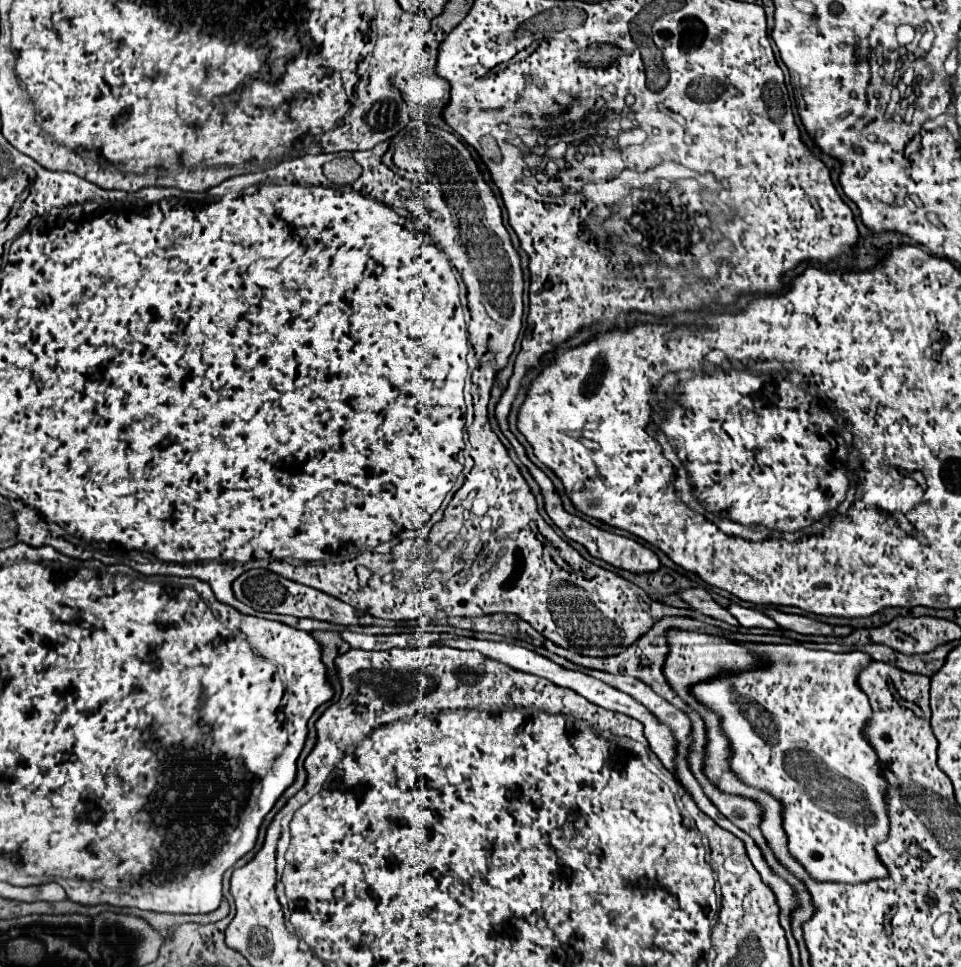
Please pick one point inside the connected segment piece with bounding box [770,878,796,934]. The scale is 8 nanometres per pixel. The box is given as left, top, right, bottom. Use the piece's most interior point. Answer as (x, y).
(784, 894)

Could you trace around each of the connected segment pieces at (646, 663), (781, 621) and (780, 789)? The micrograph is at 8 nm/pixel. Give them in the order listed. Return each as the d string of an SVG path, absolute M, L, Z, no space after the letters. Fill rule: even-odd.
M668 616L666 618L662 618L662 620L656 620L654 622L654 626L650 628L650 632L646 632L646 634L642 634L632 646L628 646L628 648L624 648L624 652L620 652L620 654L614 654L614 656L604 656L604 658L594 658L594 656L582 656L582 654L574 654L572 650L568 650L568 648L562 648L562 646L556 646L552 640L546 640L546 638L542 638L532 626L528 626L528 624L524 624L524 642L536 642L534 646L544 646L544 648L548 648L550 652L554 652L554 654L558 654L558 656L564 656L564 658L568 658L570 662L574 662L574 664L580 664L580 666L588 666L588 668L596 668L596 670L604 670L604 672L610 672L610 674L626 674L626 676L632 676L632 678L638 678L638 680L642 680L644 684L648 684L650 688L654 688L654 692L658 692L658 696L662 696L664 700L668 700L670 704L674 704L678 710L686 710L688 706L672 692L672 688L668 686L668 682L666 682L666 678L664 678L664 674L662 674L662 664L664 664L664 656L666 656L666 640L664 640L664 634L666 634L666 630L670 630L670 620L668 620Z
M766 608L764 610L780 628L786 628L786 630L794 630L794 632L800 632L800 634L824 634L824 636L846 636L852 632L850 626L830 626L826 622L820 622L816 618L808 618L808 616L802 616L802 614L786 614L778 608Z
M738 642L738 644L742 644L742 648L750 648L750 652L754 652L754 656L762 656L762 660L766 660L766 664L762 664L762 668L750 668L750 670L734 672L734 674L718 674L710 680L692 684L688 688L690 694L700 704L710 708L718 716L720 728L722 728L724 736L730 740L730 758L728 758L730 770L746 786L764 790L764 792L772 794L782 804L780 814L782 814L782 828L788 836L788 852L790 852L792 858L796 858L806 868L806 872L814 880L818 880L818 882L830 880L830 882L842 882L842 884L864 884L866 880L886 878L888 868L882 864L882 860L876 852L876 846L882 844L882 840L886 840L888 828L890 828L890 820L888 820L888 780L886 780L884 772L880 770L878 756L876 756L872 744L866 740L866 734L864 734L866 722L872 714L872 708L870 708L868 696L862 692L862 688L858 688L858 672L862 672L862 668L866 668L872 662L872 658L866 652L860 652L860 650L828 652L828 650L808 650L800 644L756 644L756 642Z

